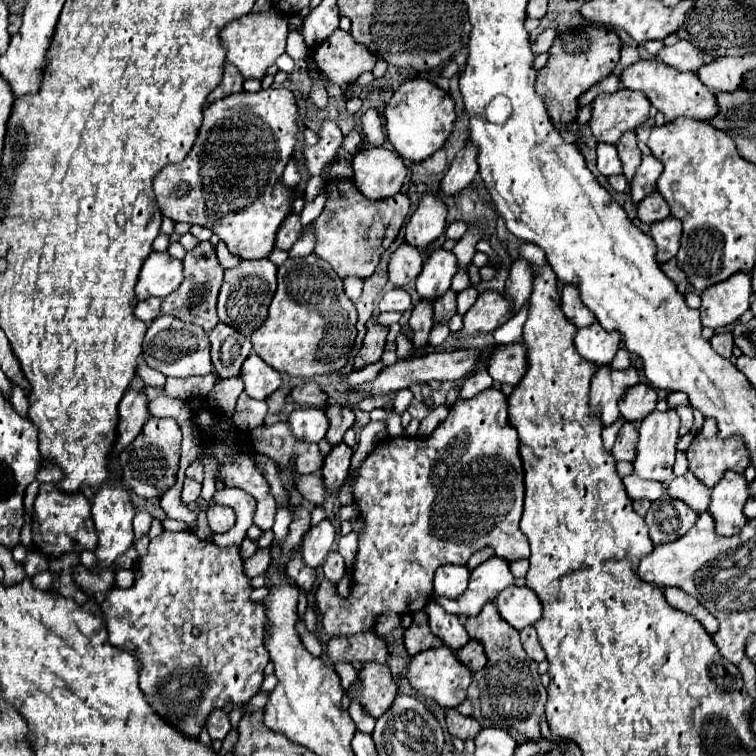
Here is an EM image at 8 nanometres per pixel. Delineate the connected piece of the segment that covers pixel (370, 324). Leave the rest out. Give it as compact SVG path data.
M369 318L365 322L365 328L367 328L367 334L363 338L363 346L361 346L361 350L359 350L359 354L355 356L355 362L353 362L355 370L361 370L363 366L381 360L381 354L385 350L385 340L387 340L389 328L377 324L375 318Z

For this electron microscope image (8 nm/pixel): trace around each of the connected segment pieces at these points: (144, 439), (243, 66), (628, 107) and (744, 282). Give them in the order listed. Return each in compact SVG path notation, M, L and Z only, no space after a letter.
M149 418L141 434L131 442L121 454L119 464L123 470L123 480L141 498L159 498L165 490L175 484L177 464L179 464L179 446L181 446L181 428L173 418Z
M245 14L221 30L221 44L227 50L227 60L241 72L243 80L263 80L267 68L285 52L287 34L289 24L283 14Z
M621 88L613 94L599 94L593 100L591 132L597 142L617 144L621 134L643 124L649 112L651 102L643 92Z
M733 276L723 284L715 284L701 294L701 322L707 328L723 328L739 320L749 310L751 300L751 278Z

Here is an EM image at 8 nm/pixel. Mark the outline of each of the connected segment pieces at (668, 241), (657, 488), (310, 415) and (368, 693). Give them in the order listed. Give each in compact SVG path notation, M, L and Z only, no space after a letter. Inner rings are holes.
M673 216L651 224L651 238L657 244L657 260L659 264L675 258L681 246L681 222Z
M635 474L631 476L625 476L623 478L623 484L627 488L627 494L633 498L633 500L641 500L641 498L647 498L647 500L659 500L667 494L667 486L661 484L661 482L653 482L653 480L643 480Z
M301 408L289 416L289 428L299 440L319 442L321 438L325 438L329 418L321 408Z
M365 662L359 680L349 688L349 696L361 702L373 718L383 716L397 696L397 682L387 664Z

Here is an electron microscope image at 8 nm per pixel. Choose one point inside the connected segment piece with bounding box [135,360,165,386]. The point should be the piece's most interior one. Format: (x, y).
(146, 374)

